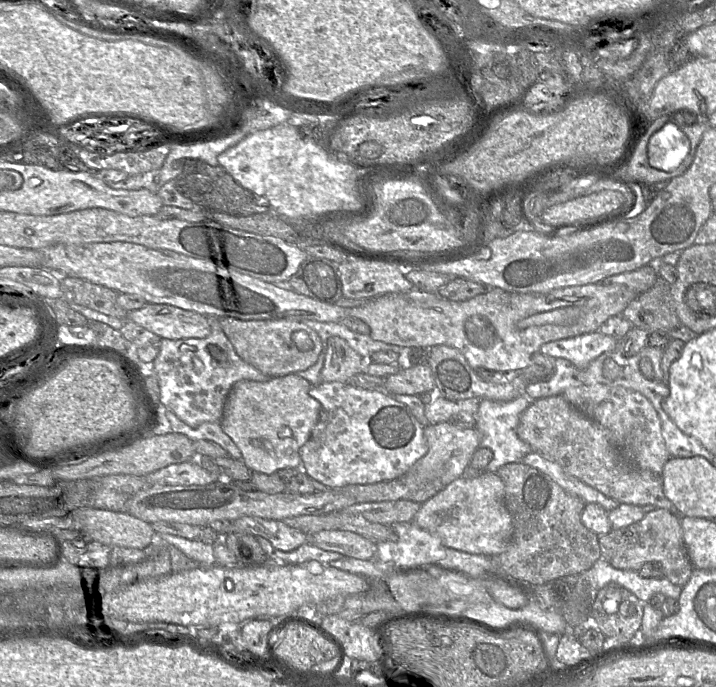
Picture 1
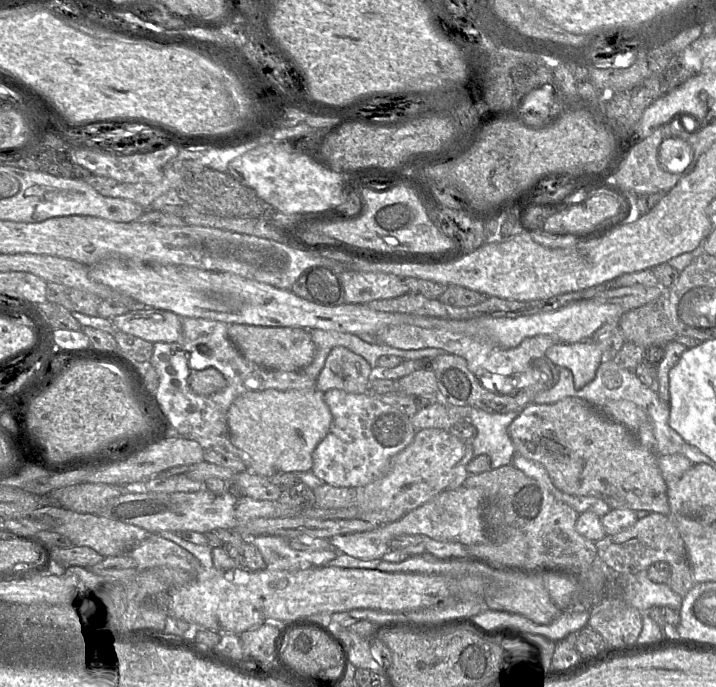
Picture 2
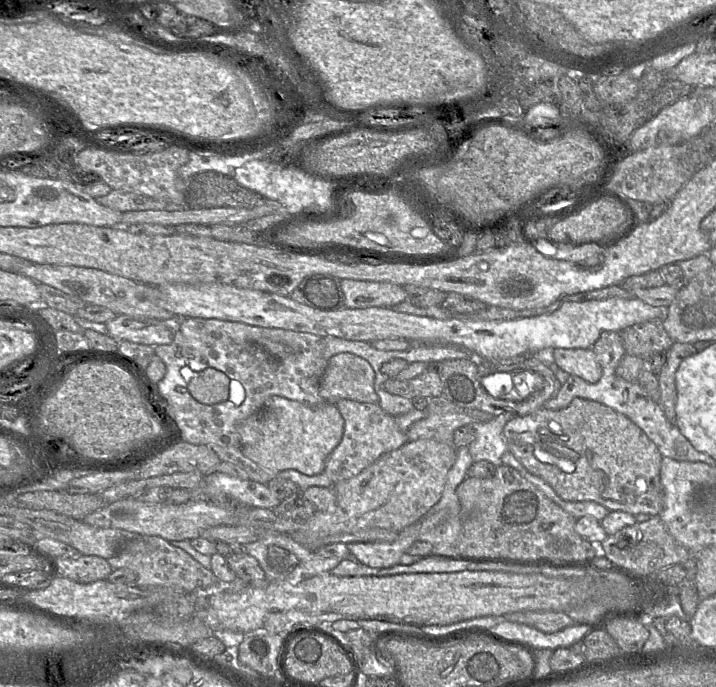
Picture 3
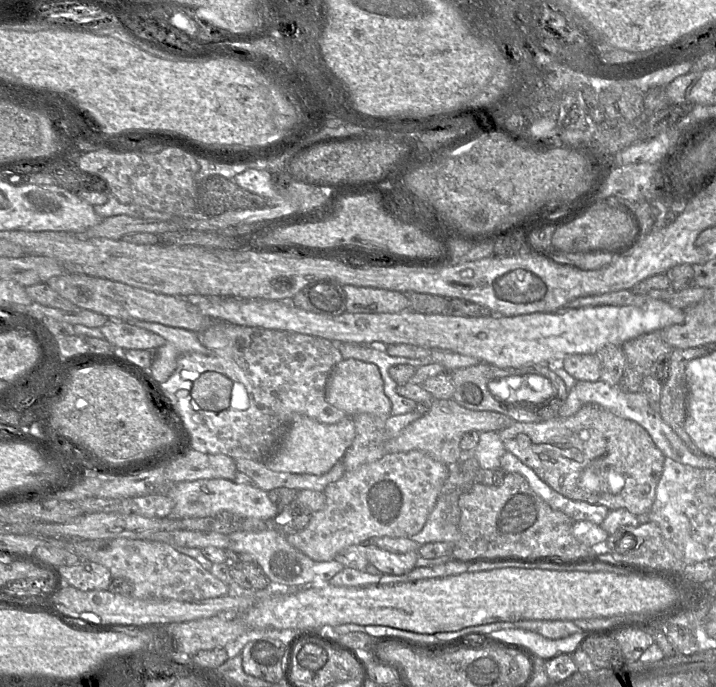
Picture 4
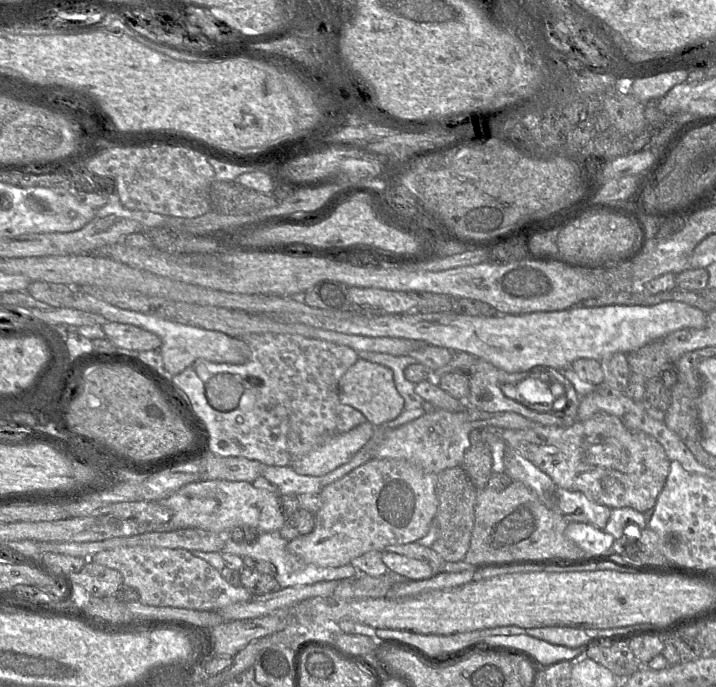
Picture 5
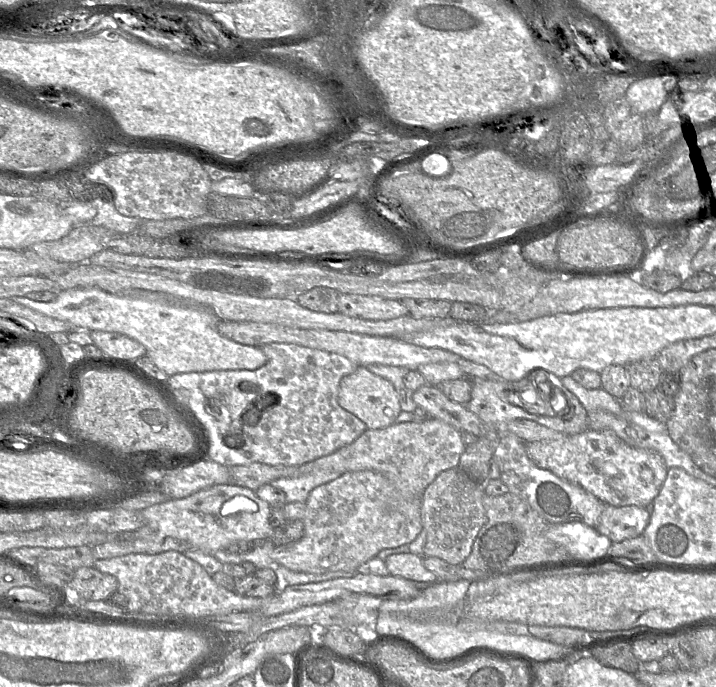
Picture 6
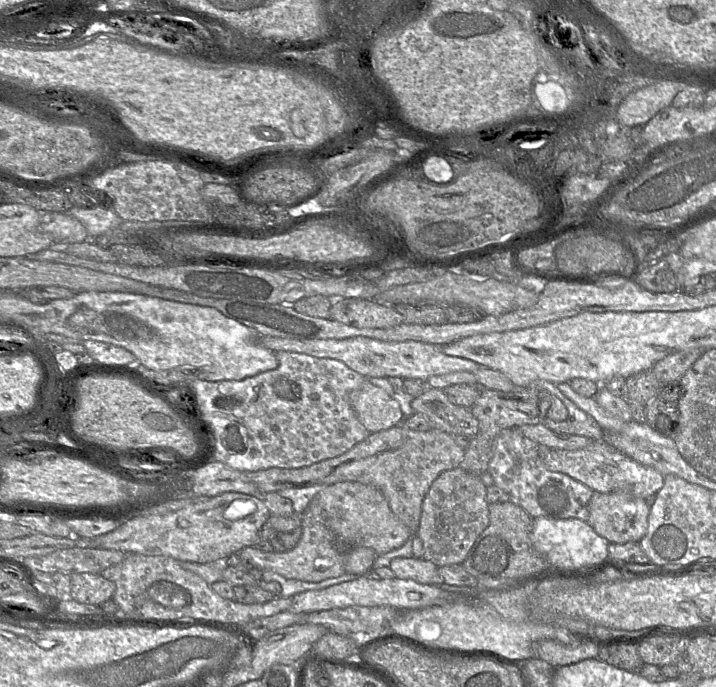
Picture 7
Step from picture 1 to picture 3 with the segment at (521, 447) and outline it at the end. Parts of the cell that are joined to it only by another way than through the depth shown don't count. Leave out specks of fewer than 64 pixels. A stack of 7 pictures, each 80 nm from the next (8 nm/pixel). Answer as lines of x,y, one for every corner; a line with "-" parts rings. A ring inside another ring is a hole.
500,414
488,422
472,424
476,430
476,438
468,446
468,450
474,462
486,460
495,467
502,465
502,456
508,451
503,430
513,416
511,414

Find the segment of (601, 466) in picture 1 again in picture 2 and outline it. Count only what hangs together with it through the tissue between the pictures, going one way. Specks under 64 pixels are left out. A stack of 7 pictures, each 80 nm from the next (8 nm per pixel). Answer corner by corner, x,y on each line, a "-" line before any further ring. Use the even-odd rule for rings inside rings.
566,397
553,404
530,403
509,425
508,434
516,453
544,466
554,485
567,494
597,497
612,509
671,514
667,485
658,466
657,453
640,444
625,426
583,399

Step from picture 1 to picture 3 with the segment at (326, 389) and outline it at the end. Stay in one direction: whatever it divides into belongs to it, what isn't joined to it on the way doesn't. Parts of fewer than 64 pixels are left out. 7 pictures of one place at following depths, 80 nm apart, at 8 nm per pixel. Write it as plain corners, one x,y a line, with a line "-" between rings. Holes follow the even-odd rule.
341,399
335,403
344,420
344,432
341,442
328,456
324,473
337,483
361,473
380,456
404,445
408,439
402,432
395,417
385,412
379,404
362,403

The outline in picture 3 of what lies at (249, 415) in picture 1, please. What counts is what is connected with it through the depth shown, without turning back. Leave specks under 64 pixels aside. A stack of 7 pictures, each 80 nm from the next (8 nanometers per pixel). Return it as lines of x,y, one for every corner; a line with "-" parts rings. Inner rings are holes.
282,396
271,397
262,410
239,423
242,453
271,472
297,470
306,475
322,474
331,452
341,442
344,420
335,403
308,406

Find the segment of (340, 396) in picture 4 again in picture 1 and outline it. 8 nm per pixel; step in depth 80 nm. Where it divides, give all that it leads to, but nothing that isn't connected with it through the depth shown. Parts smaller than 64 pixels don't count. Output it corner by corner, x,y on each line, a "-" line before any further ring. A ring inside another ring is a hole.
332,336
328,339
322,382
350,382
354,375
363,370
364,358
343,338

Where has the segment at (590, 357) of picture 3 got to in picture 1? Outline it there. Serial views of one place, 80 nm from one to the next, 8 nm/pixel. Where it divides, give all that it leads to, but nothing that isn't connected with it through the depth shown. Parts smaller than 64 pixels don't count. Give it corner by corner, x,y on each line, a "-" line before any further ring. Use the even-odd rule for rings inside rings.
599,331
556,340
543,344
540,351
546,355
563,358
575,367
585,369
593,360
605,352
616,350
617,341

